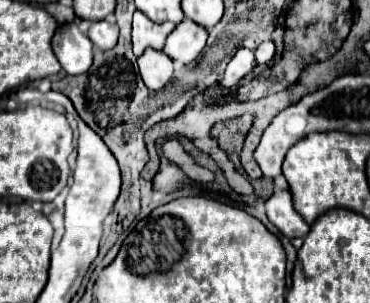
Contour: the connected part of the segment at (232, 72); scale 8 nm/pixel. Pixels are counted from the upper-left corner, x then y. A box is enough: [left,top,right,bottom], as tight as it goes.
[221,49,255,89]

